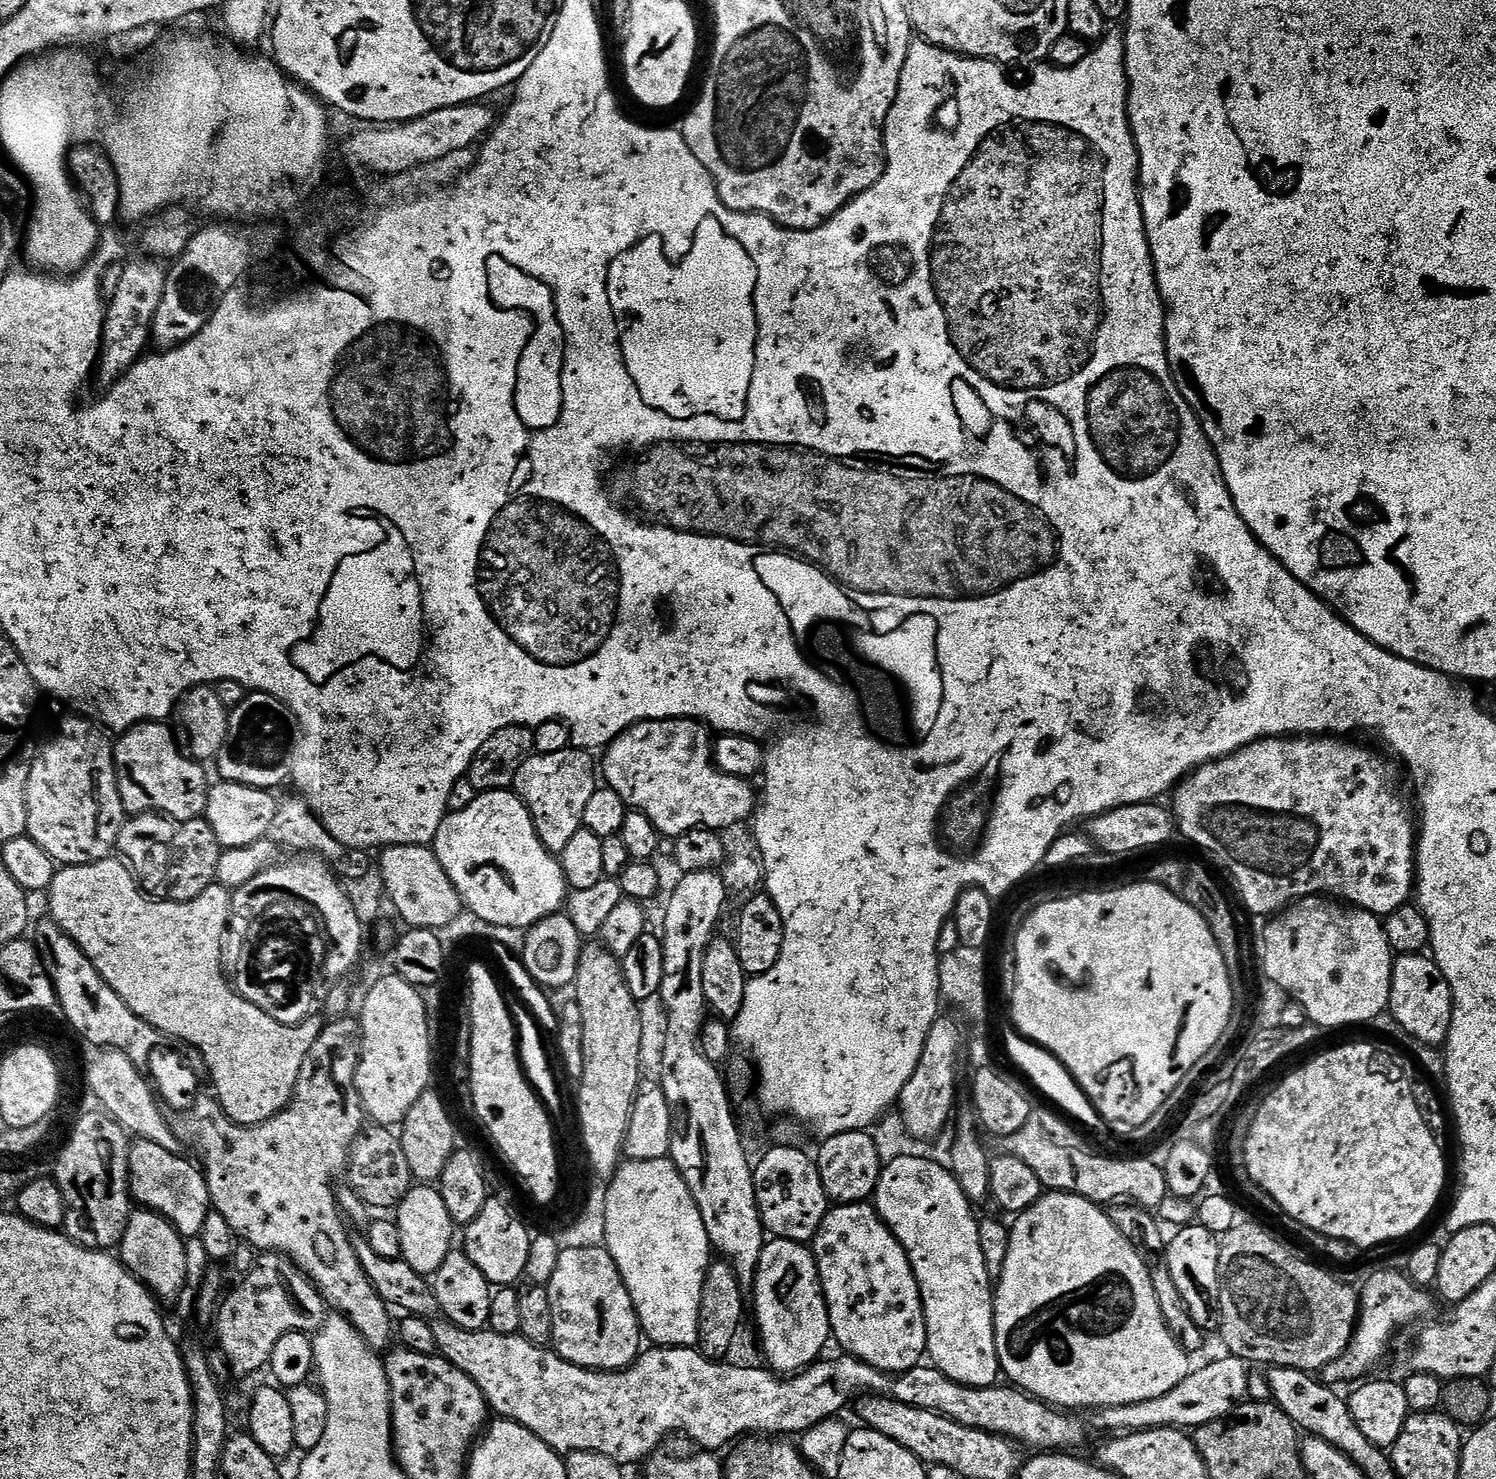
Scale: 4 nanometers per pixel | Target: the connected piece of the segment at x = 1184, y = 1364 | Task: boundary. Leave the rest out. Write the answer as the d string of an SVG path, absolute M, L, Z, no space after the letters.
M1051 1190L1045 1191L1041 1195L1040 1199L1035 1200L1025 1212L1019 1213L1015 1217L1016 1221L1011 1221L1010 1231L1008 1234L1008 1249L1006 1250L1006 1258L1004 1259L1004 1265L1000 1271L998 1279L994 1284L994 1299L992 1302L992 1325L996 1331L996 1349L998 1350L998 1358L1000 1359L1000 1371L1005 1377L1009 1376L1011 1383L1015 1387L1025 1391L1030 1396L1036 1397L1037 1400L1044 1401L1045 1404L1053 1405L1061 1410L1078 1410L1074 1408L1085 1408L1085 1410L1091 1410L1094 1408L1105 1408L1106 1406L1130 1406L1130 1402L1146 1402L1149 1398L1162 1398L1162 1394L1167 1394L1168 1391L1174 1390L1174 1386L1178 1386L1178 1382L1182 1382L1187 1378L1190 1371L1190 1365L1188 1365L1188 1356L1184 1353L1185 1345L1172 1337L1172 1332L1168 1329L1168 1324L1164 1321L1164 1312L1160 1309L1160 1296L1156 1293L1156 1284L1152 1281L1152 1276L1148 1273L1148 1268L1144 1265L1145 1257L1141 1255L1135 1244L1129 1242L1129 1240L1123 1236L1116 1228L1116 1221L1110 1215L1107 1216L1105 1209L1101 1205L1096 1204L1092 1200L1087 1200L1081 1196L1075 1196L1073 1192L1053 1192Z

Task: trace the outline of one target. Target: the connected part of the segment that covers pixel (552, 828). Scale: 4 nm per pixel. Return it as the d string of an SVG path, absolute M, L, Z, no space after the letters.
M575 746L567 747L545 756L533 754L520 767L514 781L514 791L532 815L538 838L553 854L564 853L572 839L581 835L586 802L590 802L598 787L598 764L592 761L593 753Z

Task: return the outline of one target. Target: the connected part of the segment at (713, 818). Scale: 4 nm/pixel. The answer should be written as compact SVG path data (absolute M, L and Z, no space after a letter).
M683 718L679 720L644 720L641 724L635 724L633 728L627 728L617 740L613 740L611 744L607 745L606 751L603 753L604 764L602 760L602 780L607 787L612 788L621 796L625 805L629 809L640 812L646 818L650 818L650 822L656 827L657 833L661 837L677 838L688 831L692 831L695 828L708 828L715 830L727 830L736 825L743 825L747 816L748 819L753 815L754 809L758 804L758 796L752 793L752 788L747 779L743 776L727 776L725 772L720 771L716 766L714 759L714 744L710 739L708 741L708 735L710 735L709 729L705 727L701 721L698 720L685 720Z

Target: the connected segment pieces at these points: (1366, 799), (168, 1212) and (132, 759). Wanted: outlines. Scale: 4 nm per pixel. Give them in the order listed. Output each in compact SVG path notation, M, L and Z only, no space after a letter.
M1263 738L1248 743L1236 752L1204 764L1195 772L1184 777L1171 793L1170 811L1175 827L1192 844L1205 848L1212 856L1224 863L1224 868L1236 879L1236 888L1240 891L1240 900L1256 916L1271 917L1289 907L1293 902L1306 896L1323 894L1335 898L1348 906L1363 908L1381 918L1389 916L1394 910L1405 907L1414 896L1416 879L1416 842L1418 828L1414 823L1414 812L1408 809L1406 801L1400 797L1400 784L1396 781L1396 772L1376 752L1363 748L1360 744L1348 744L1344 738Z
M137 1139L129 1147L126 1179L130 1196L137 1205L152 1209L166 1217L186 1238L197 1236L205 1229L204 1222L210 1212L208 1184L203 1171L195 1163L183 1160L180 1154L166 1150L153 1141Z
M167 723L138 724L115 741L116 785L120 787L124 812L159 812L173 822L199 820L208 810L210 779L197 761L185 755L178 736L176 740L175 734L164 724Z

